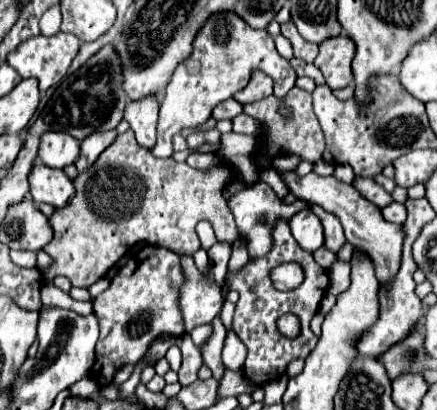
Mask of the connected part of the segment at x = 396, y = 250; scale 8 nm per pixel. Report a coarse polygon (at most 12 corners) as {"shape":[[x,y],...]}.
{"shape":[[316,173],[280,179],[298,199],[340,219],[382,285],[400,265],[402,225],[352,185]]}

